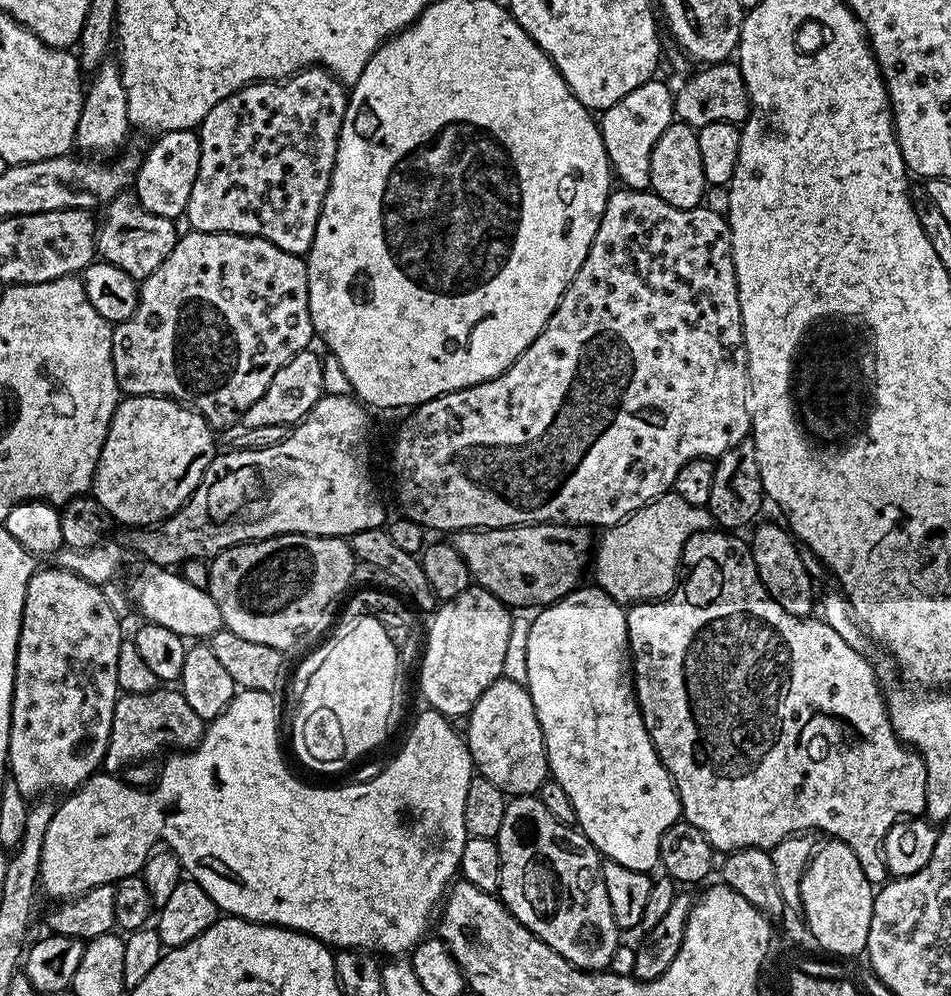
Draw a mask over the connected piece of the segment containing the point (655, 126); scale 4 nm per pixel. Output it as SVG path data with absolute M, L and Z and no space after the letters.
M660 78L646 81L642 86L630 90L626 98L614 102L614 106L603 109L602 119L599 121L600 133L615 179L619 183L621 180L625 189L642 192L649 187L650 154L654 154L654 142L662 138L662 130L666 130L666 126L673 122L674 92Z

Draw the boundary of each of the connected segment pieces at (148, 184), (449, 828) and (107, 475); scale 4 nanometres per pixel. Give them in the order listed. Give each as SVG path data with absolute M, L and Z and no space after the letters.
M174 130L155 137L152 149L143 153L140 166L136 169L134 191L136 196L150 210L162 218L175 221L188 211L190 190L194 190L194 178L198 178L200 138L192 130Z
M237 691L230 706L226 706L226 710L207 721L204 736L194 748L169 755L172 757L165 762L164 769L159 769L158 779L151 790L131 787L123 779L115 780L112 777L115 775L112 774L93 774L79 788L65 795L59 801L54 818L50 818L50 826L46 829L46 838L42 842L39 887L43 895L45 892L46 895L53 896L56 902L63 902L89 892L99 884L112 884L127 876L135 876L143 869L150 853L157 847L156 839L160 839L164 843L161 845L178 858L181 869L190 879L202 886L202 890L206 890L206 894L221 913L240 916L243 920L252 920L255 924L274 924L278 928L304 932L336 950L375 950L377 953L389 952L389 957L392 958L411 953L412 949L429 935L428 919L431 918L432 911L434 916L441 907L450 885L457 879L462 846L466 846L468 841L464 811L466 786L470 786L472 781L474 765L465 737L461 733L459 736L452 729L453 721L449 717L440 712L424 710L417 718L408 741L401 746L400 753L373 780L364 780L361 784L344 784L341 788L315 788L314 785L303 784L298 777L292 776L291 770L284 765L284 760L280 757L280 736L276 733L276 700L277 697L270 692Z
M124 396L116 405L112 421L96 463L91 491L97 504L120 524L133 524L139 530L173 516L196 493L213 456L217 455L214 429L195 408L165 396Z

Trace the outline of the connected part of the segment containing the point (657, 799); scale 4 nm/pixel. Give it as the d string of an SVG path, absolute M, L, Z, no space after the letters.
M578 586L574 591L566 593L562 599L541 607L535 613L537 616L531 617L526 638L526 678L528 679L526 687L534 702L538 722L542 726L544 745L548 751L548 771L551 779L557 780L562 786L562 790L566 790L566 794L570 797L579 831L584 833L584 836L595 846L604 860L613 860L622 866L630 866L630 870L651 873L652 867L655 869L660 863L662 834L666 834L668 827L681 819L680 796L676 793L672 775L664 769L664 763L661 762L656 747L652 744L652 739L640 713L640 703L636 700L634 673L628 651L628 613L625 605L610 598L598 586L584 587Z

